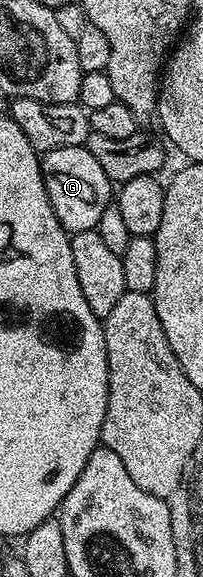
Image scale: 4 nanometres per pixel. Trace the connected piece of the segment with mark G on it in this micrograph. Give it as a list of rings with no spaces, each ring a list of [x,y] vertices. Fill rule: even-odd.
[[[87,146],[47,151],[42,155],[40,168],[50,205],[64,230],[69,233],[94,231],[98,225],[98,217],[102,217],[102,209],[106,209],[113,202],[114,185],[106,177],[102,165],[94,161]]]

